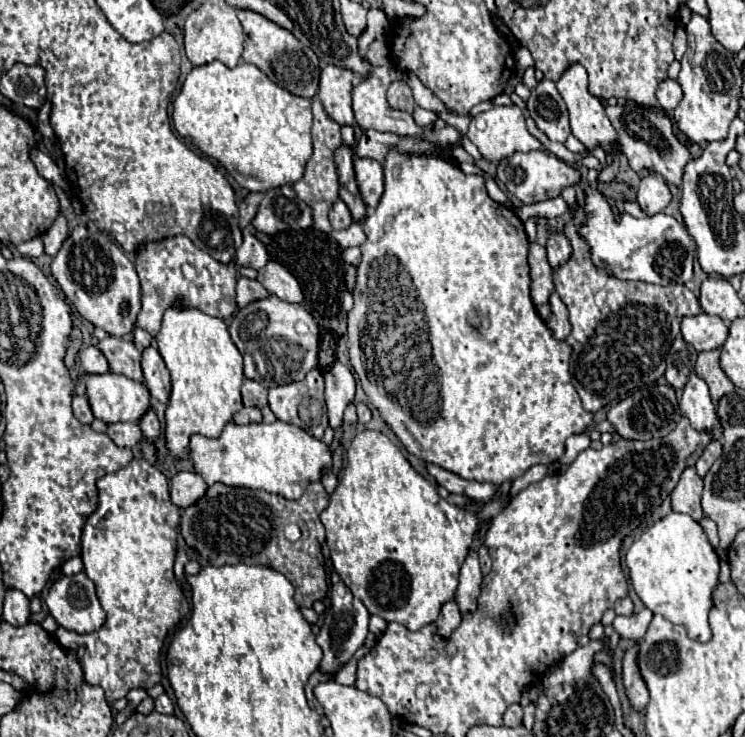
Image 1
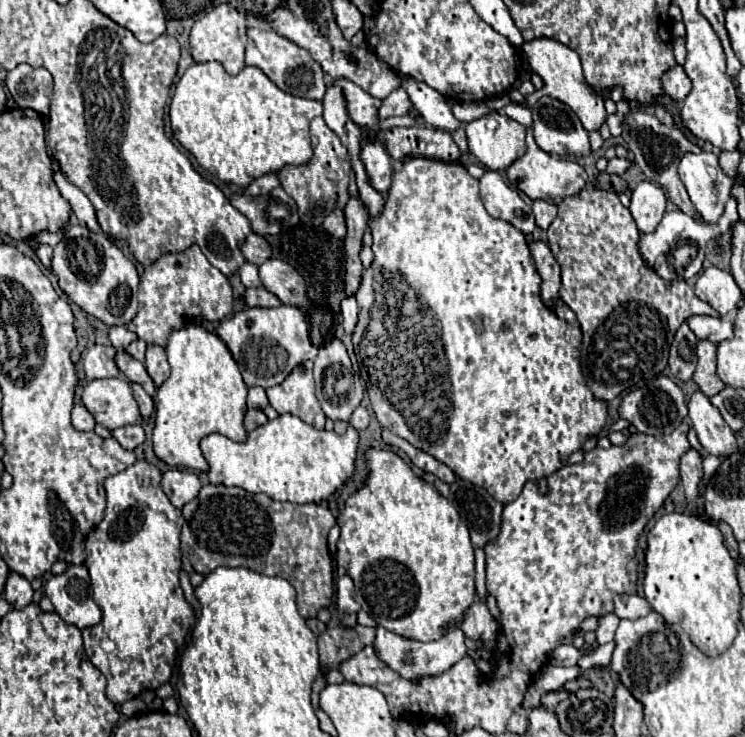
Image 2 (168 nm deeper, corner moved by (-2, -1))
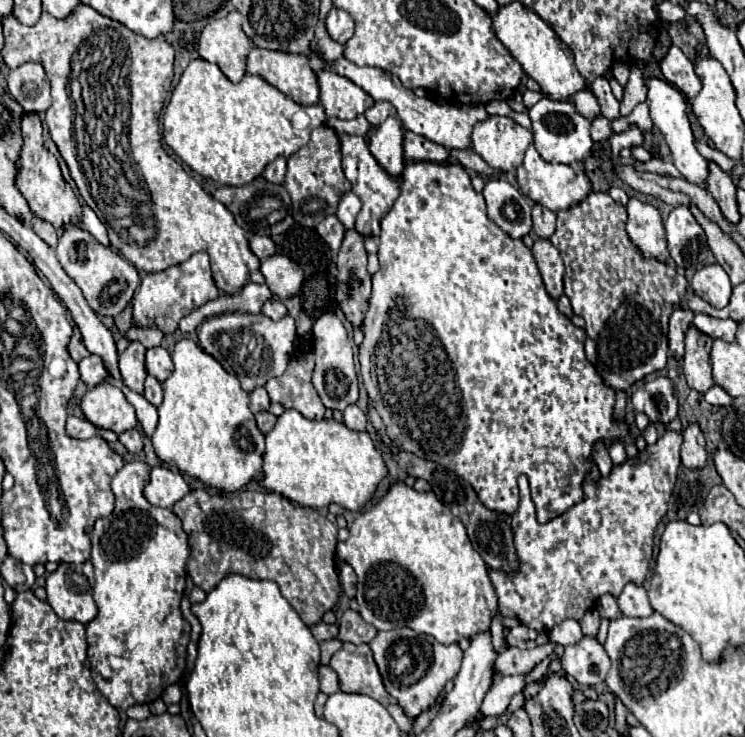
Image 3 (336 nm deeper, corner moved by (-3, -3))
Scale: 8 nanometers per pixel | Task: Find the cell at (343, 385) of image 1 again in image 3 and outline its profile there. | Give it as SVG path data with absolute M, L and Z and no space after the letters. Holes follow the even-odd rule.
M334 310L322 312L312 328L314 337L314 354L316 354L316 368L314 368L314 388L318 390L322 402L326 408L332 410L344 410L348 404L354 404L358 400L358 380L352 360L352 346L346 336L344 324L338 320Z

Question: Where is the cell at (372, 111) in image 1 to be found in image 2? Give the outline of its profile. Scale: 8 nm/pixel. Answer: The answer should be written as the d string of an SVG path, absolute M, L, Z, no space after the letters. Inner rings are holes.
M335 80L335 84L343 88L351 120L361 128L379 130L381 118L377 116L377 108L381 106L381 100L373 98L369 92L365 92L361 86L353 84L351 80Z

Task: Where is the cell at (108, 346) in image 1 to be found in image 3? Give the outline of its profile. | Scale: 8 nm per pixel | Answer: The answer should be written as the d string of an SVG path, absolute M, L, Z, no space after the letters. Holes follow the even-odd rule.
M148 376L146 378L146 384L144 384L144 394L142 394L150 404L154 406L160 406L162 404L162 386L160 382L154 378L154 376Z

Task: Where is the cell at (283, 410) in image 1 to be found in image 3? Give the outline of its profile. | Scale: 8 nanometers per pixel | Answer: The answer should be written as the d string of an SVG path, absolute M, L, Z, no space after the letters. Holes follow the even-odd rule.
M302 352L294 354L288 362L288 368L282 376L270 378L266 382L266 390L272 402L280 402L284 408L294 408L306 418L322 420L324 404L312 386L312 370L314 370L314 354Z

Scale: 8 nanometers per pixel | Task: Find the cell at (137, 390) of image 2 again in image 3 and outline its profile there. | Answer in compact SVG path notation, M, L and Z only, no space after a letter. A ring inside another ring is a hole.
M130 342L130 346L120 354L122 380L130 390L134 390L138 394L144 392L144 378L146 378L144 352L146 352L146 348L140 342Z

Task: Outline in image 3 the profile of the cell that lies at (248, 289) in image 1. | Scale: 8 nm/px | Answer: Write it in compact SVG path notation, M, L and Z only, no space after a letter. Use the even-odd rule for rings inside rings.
M272 298L272 300L268 300L268 302L264 304L262 314L266 314L266 316L272 318L272 320L280 320L280 318L284 318L284 316L288 314L288 308L286 308L278 298Z

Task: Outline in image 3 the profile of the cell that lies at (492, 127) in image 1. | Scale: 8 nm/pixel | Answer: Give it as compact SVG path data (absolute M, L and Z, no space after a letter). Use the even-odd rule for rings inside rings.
M490 116L478 122L472 132L472 148L496 170L514 170L522 164L532 132L506 116Z

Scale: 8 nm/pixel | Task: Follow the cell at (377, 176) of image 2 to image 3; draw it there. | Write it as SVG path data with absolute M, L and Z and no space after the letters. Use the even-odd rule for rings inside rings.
M388 116L370 138L370 152L392 176L400 176L404 170L402 140L404 128L396 116Z

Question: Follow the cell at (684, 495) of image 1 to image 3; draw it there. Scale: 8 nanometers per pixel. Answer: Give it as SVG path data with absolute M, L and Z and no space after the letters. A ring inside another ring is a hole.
M688 424L684 430L682 430L682 464L688 466L688 468L702 468L706 466L706 460L708 460L708 452L706 452L706 440L704 440L704 434L700 430L698 424Z

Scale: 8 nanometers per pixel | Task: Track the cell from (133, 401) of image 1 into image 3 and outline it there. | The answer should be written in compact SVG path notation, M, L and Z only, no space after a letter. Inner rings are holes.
M102 382L88 390L80 402L82 414L96 428L112 430L116 434L138 426L134 406L126 400L120 388Z

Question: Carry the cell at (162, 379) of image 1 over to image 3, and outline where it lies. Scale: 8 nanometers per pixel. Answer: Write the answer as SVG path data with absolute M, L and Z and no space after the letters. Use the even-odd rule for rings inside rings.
M162 346L146 350L146 370L158 382L164 382L170 376L170 372L174 370L174 364L172 364L170 354Z

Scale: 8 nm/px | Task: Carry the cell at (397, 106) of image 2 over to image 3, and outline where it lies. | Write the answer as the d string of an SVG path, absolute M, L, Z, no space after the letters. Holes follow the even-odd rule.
M376 102L372 108L368 108L364 112L366 120L372 124L372 126L380 126L388 116L394 116L394 106L390 102Z

